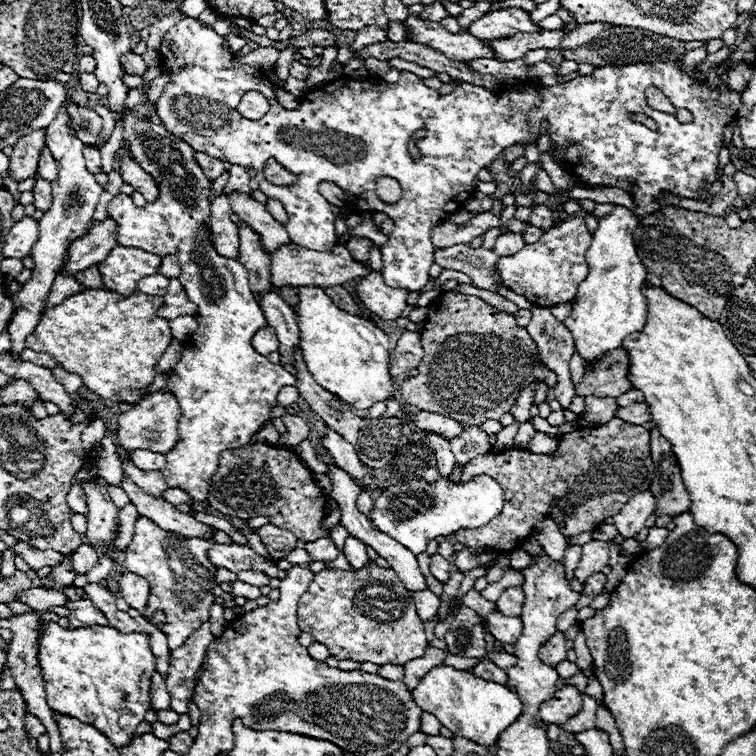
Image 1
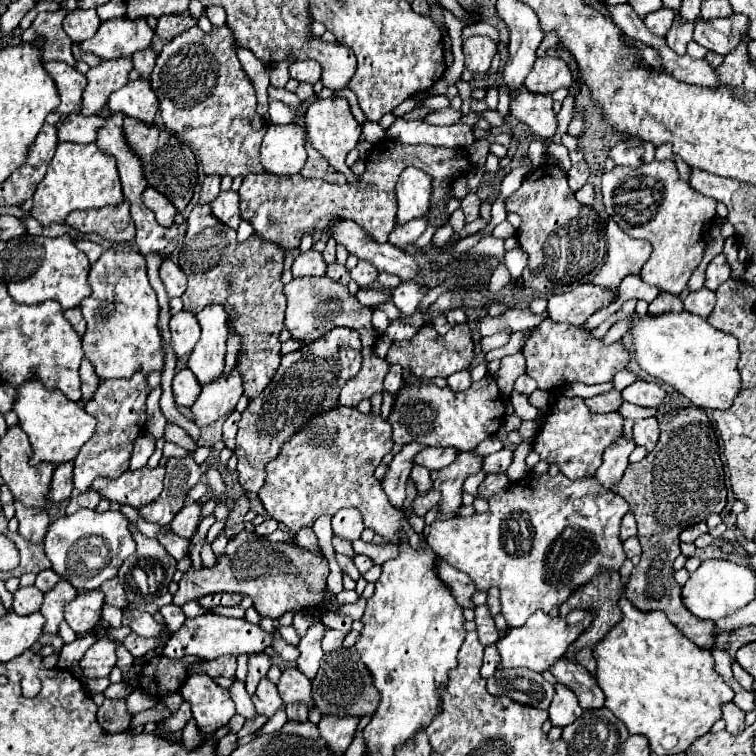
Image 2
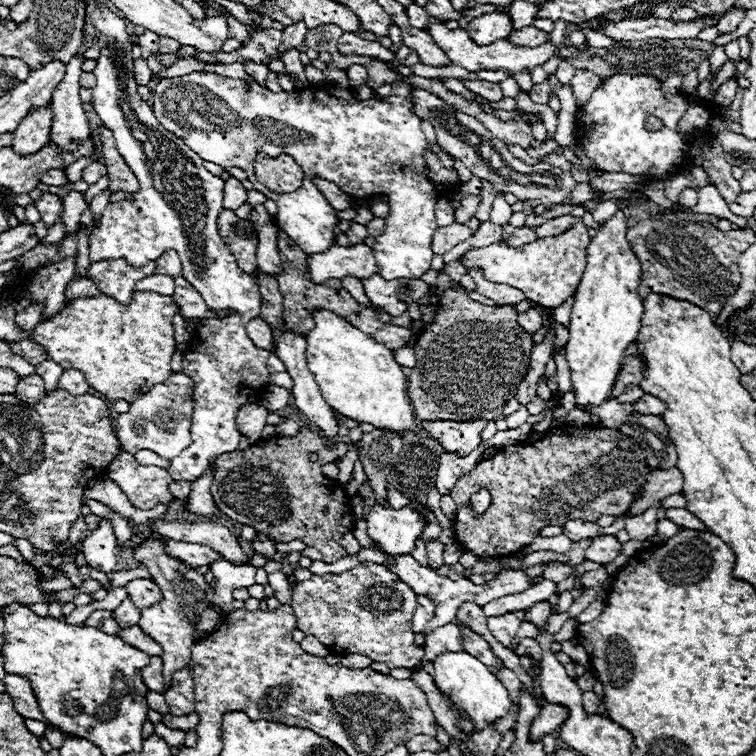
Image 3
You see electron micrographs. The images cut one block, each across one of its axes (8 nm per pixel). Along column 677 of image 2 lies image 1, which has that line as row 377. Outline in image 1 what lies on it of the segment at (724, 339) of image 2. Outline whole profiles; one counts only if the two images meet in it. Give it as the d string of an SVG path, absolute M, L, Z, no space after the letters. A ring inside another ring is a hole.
M298 288L298 304L294 308L300 328L300 350L314 380L356 408L370 408L374 402L394 394L390 368L390 338L370 320L352 316L332 304L324 288Z

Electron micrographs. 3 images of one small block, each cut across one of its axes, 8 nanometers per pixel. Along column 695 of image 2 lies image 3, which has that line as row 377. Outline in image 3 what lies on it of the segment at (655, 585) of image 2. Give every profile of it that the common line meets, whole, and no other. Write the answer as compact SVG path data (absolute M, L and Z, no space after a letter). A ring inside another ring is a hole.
M452 288L444 290L436 304L436 316L430 326L418 334L414 356L416 368L406 376L408 382L408 400L412 402L414 414L418 420L454 420L454 422L472 422L472 420L496 420L502 416L504 404L516 396L518 384L524 380L532 354L532 338L516 322L518 312L512 306L492 308L480 302L474 302L464 292ZM632 342L628 346L626 356L624 356L624 364L622 364L620 372L618 372L612 396L620 396L620 392L624 392L630 384L640 384L642 378L644 378L642 376L642 362L640 362L640 356L636 352L636 344Z

